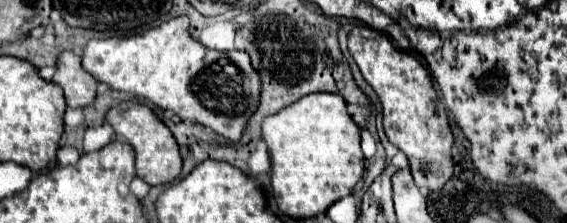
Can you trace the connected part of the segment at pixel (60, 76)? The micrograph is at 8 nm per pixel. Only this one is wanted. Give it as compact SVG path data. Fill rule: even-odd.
M72 51L60 53L52 83L64 89L68 107L86 107L96 97L96 79L82 69L80 57Z

